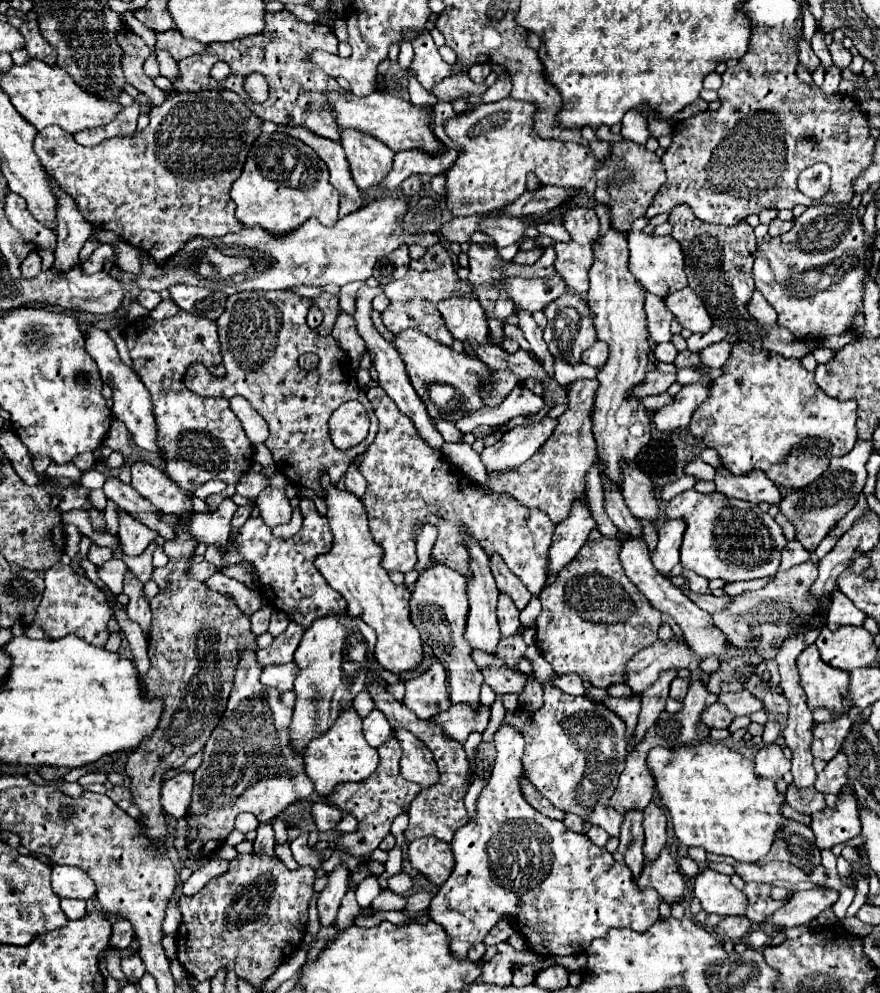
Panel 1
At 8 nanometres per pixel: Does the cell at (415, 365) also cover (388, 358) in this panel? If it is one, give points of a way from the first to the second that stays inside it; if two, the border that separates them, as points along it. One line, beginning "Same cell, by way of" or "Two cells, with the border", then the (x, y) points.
Two cells, with the border (392, 343), (392, 346), (394, 346), (404, 363), (406, 374), (408, 374), (416, 394), (425, 404), (428, 414), (433, 419)

